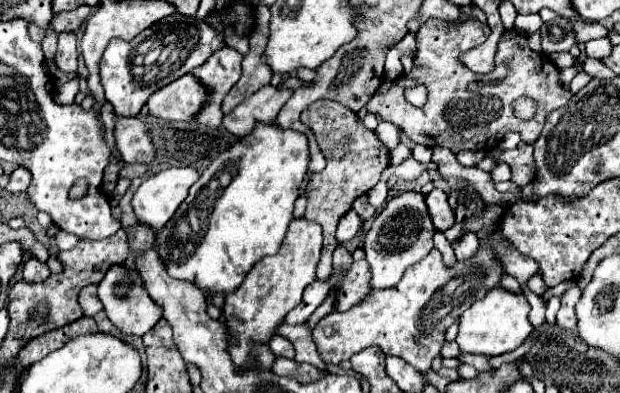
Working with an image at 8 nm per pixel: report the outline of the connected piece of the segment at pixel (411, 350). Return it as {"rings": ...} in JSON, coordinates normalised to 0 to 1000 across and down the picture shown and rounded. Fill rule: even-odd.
{"rings":[[[695,634],[685,659],[660,679],[640,730],[598,735],[592,756],[563,791],[524,802],[505,837],[505,863],[518,913],[531,929],[563,919],[573,898],[605,878],[621,903],[637,903],[663,924],[676,944],[695,939],[698,908],[718,873],[718,837],[760,781],[763,761],[776,761],[792,730],[805,725],[805,664],[792,639],[773,634],[760,664],[734,669],[721,684],[711,644]]]}

